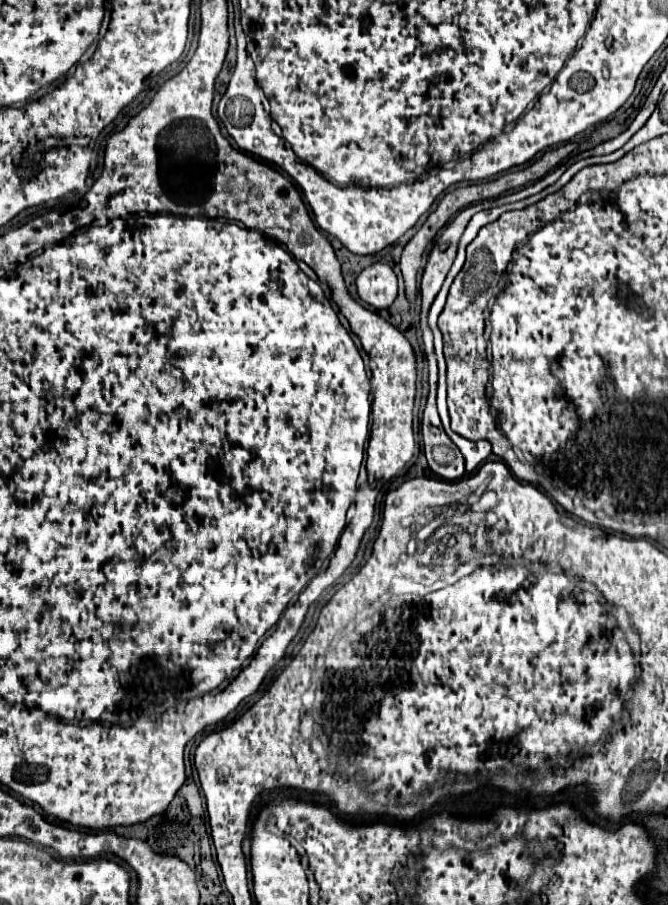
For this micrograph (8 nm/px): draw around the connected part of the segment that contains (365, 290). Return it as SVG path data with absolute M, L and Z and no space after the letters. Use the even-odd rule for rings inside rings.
M374 263L366 267L356 279L358 295L374 309L388 309L398 295L396 273L386 263Z

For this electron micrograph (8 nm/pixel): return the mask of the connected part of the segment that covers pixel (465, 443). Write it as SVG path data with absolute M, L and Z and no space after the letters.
M448 423L444 425L444 429L446 429L446 435L454 441L454 445L456 445L456 447L460 449L460 453L464 455L466 471L468 471L468 473L476 471L476 467L478 467L480 463L484 463L484 461L488 459L488 455L492 453L492 447L490 447L488 441L468 441L468 439L456 435L456 433L448 427Z

